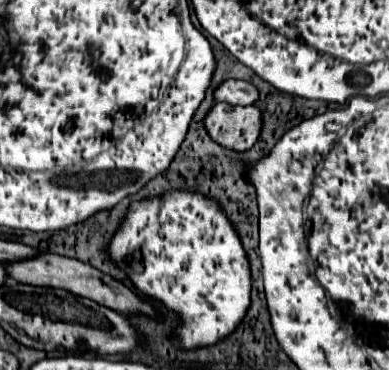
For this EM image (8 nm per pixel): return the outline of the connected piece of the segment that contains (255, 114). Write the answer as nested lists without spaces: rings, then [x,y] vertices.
[[[215,104],[203,118],[207,134],[221,146],[237,152],[249,150],[261,130],[261,112],[255,106]]]

